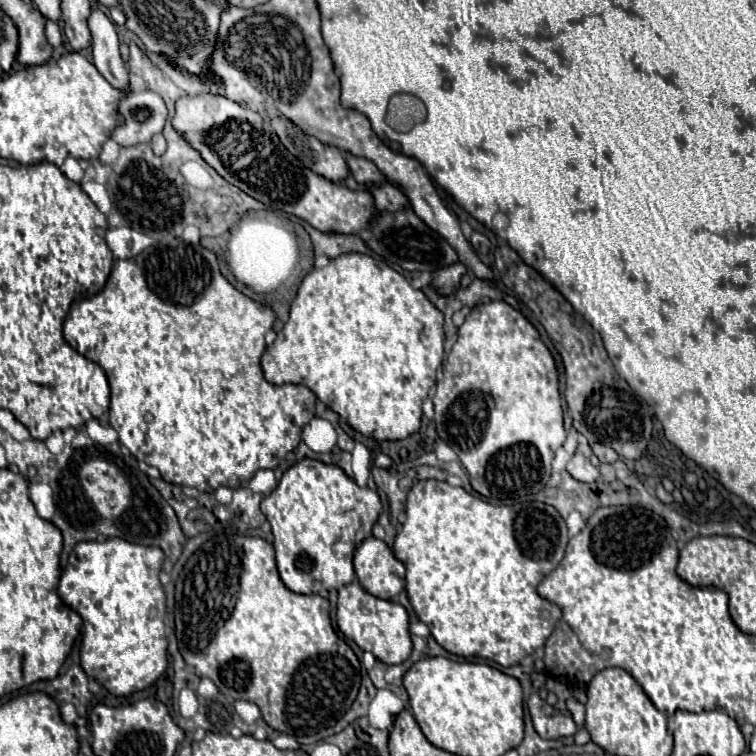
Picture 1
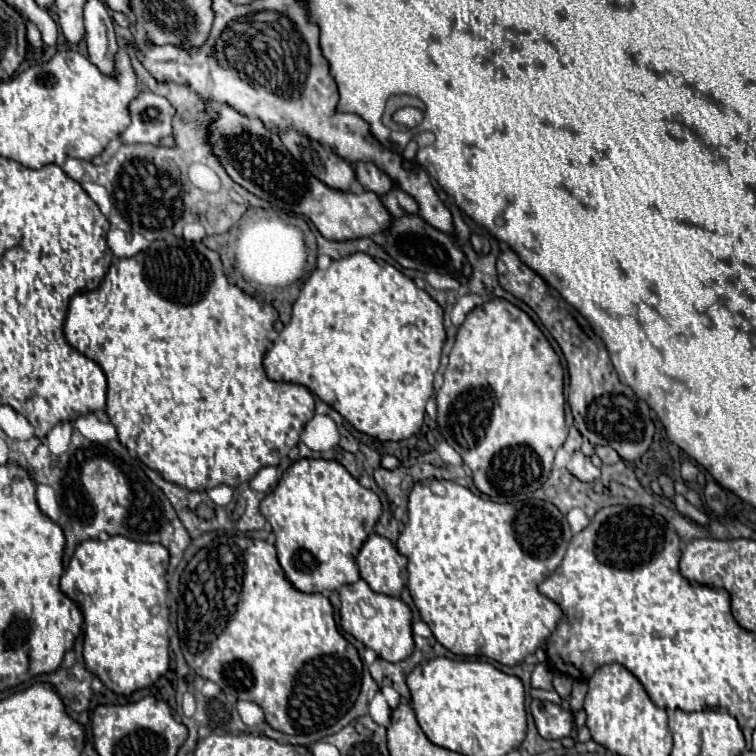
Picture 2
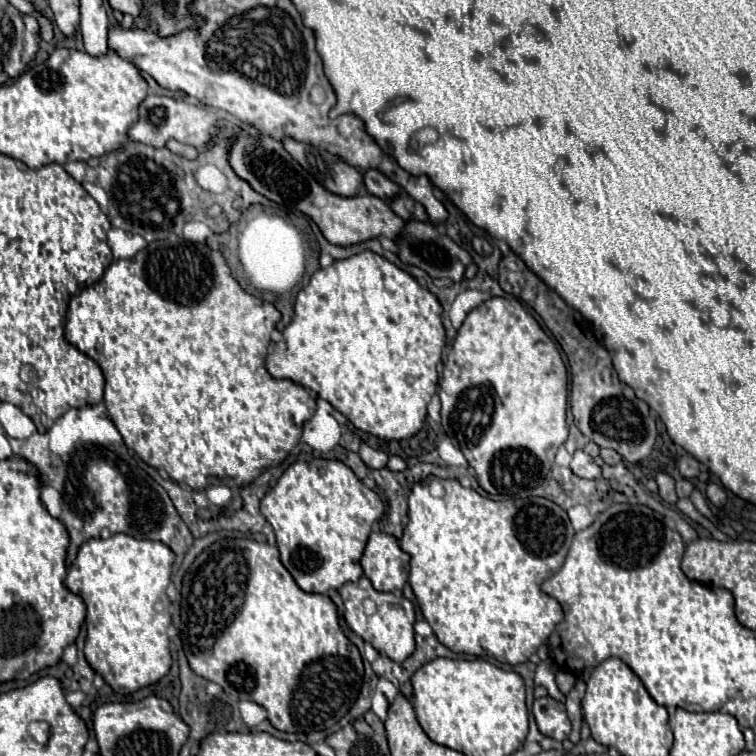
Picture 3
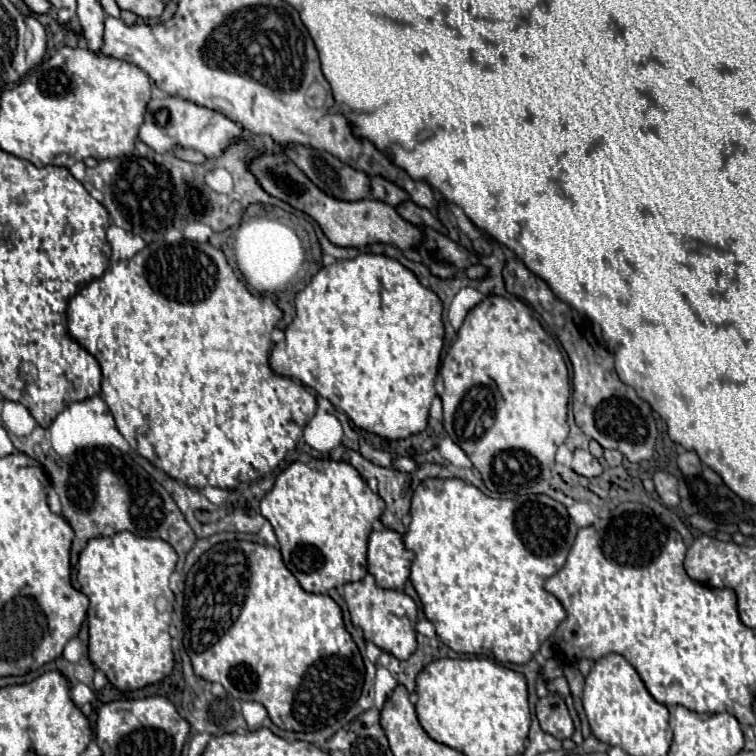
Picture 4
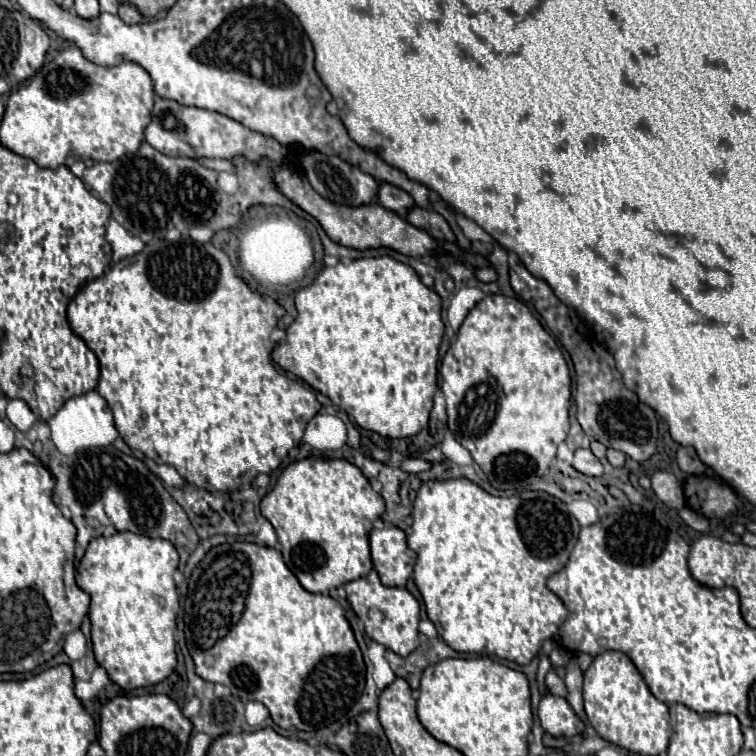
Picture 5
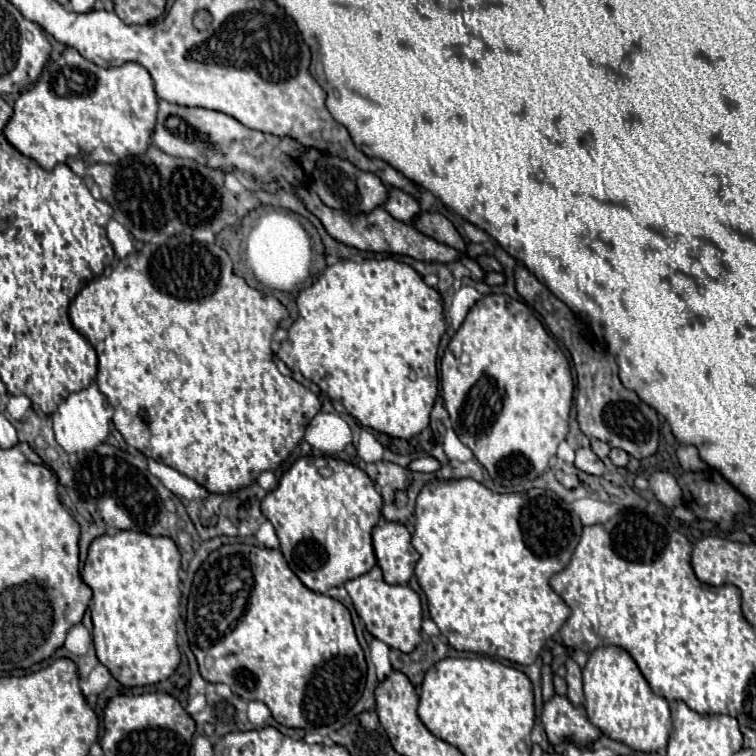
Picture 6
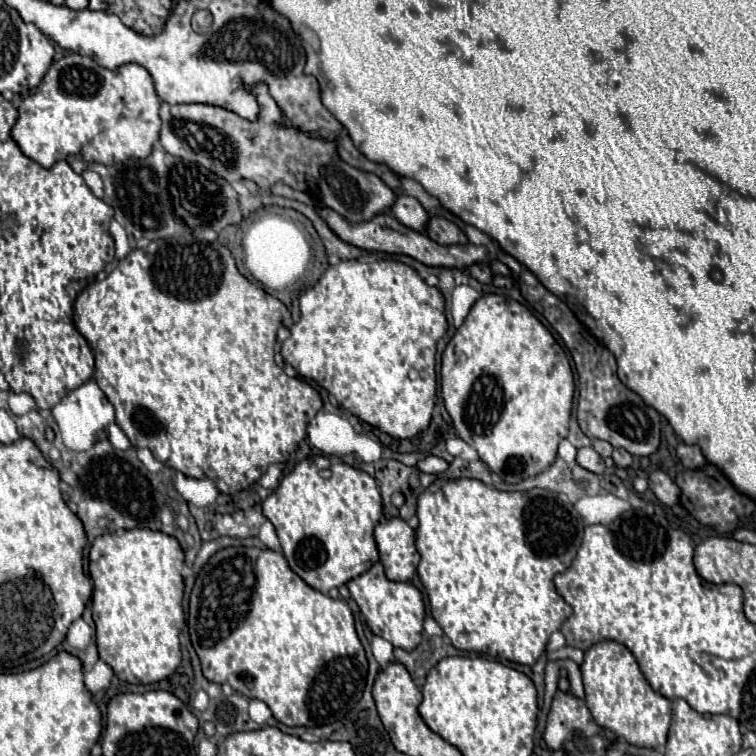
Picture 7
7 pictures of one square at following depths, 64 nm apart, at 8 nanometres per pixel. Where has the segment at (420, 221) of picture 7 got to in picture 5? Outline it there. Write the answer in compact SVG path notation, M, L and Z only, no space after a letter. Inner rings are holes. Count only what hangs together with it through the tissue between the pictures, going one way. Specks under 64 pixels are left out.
M378 182L378 202L400 216L404 216L414 206L414 200L408 192L388 182Z

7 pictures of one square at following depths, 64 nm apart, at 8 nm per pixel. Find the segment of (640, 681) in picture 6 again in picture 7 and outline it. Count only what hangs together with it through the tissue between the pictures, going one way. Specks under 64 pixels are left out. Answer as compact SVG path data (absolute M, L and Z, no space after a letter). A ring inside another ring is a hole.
M612 640L598 642L586 650L584 664L580 666L586 690L586 706L596 724L624 738L628 744L642 748L658 748L666 744L670 730L670 700L654 692L638 668L632 652Z

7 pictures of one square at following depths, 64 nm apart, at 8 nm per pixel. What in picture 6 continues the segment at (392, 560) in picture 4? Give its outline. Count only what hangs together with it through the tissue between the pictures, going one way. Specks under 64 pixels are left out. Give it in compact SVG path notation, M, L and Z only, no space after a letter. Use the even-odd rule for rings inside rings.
M386 522L372 532L376 562L388 584L406 584L420 554L410 544L410 532L398 522Z

